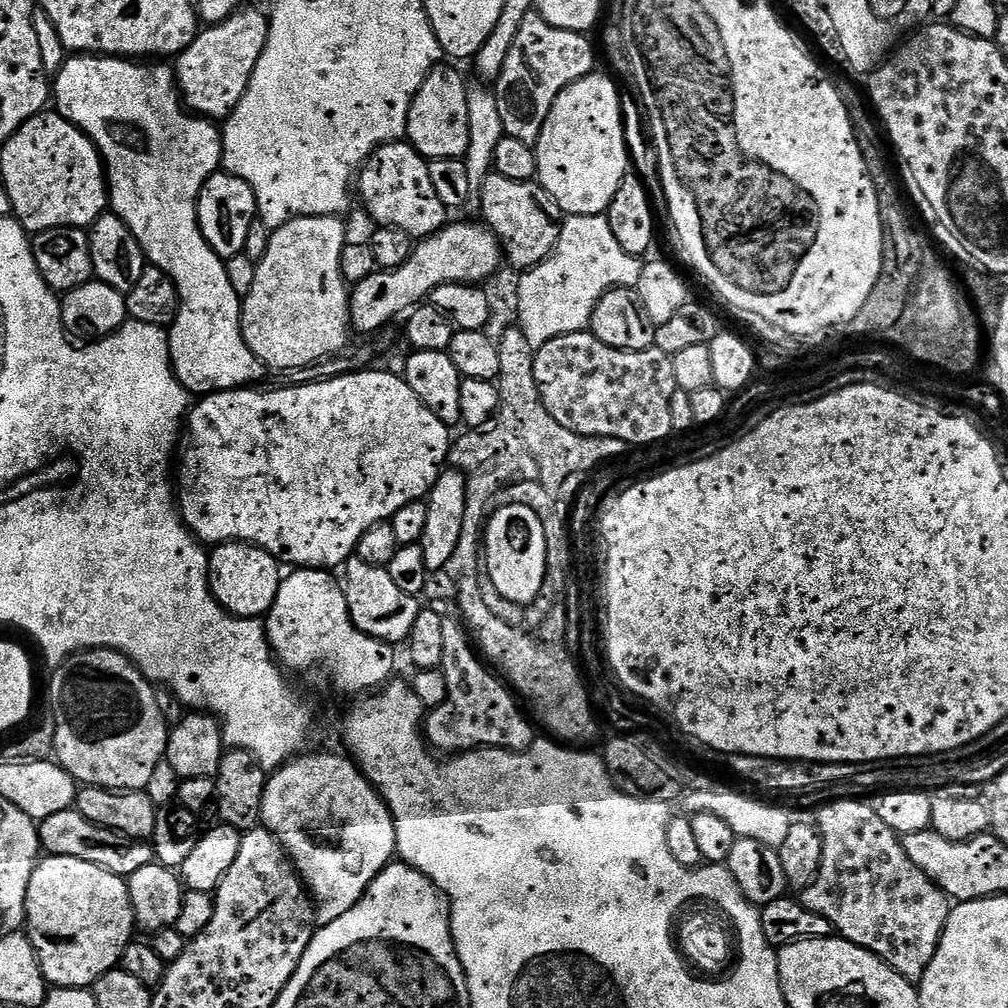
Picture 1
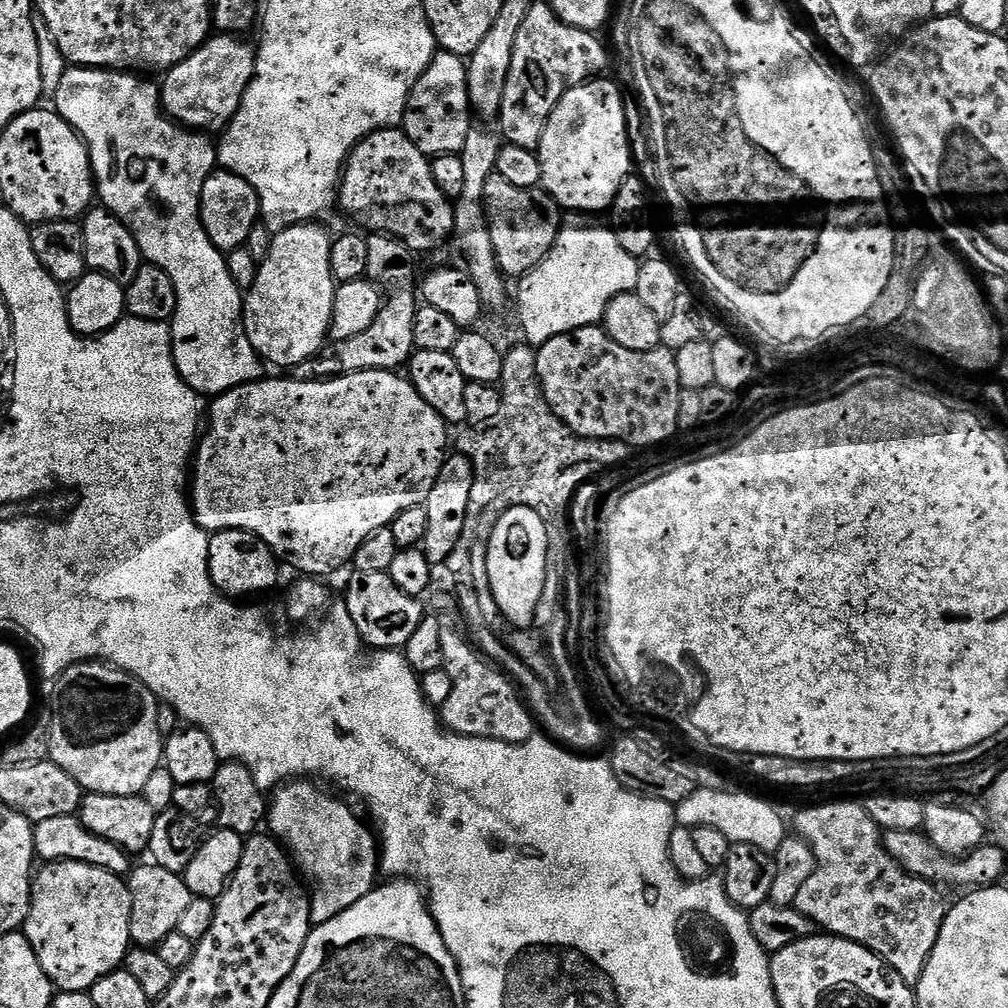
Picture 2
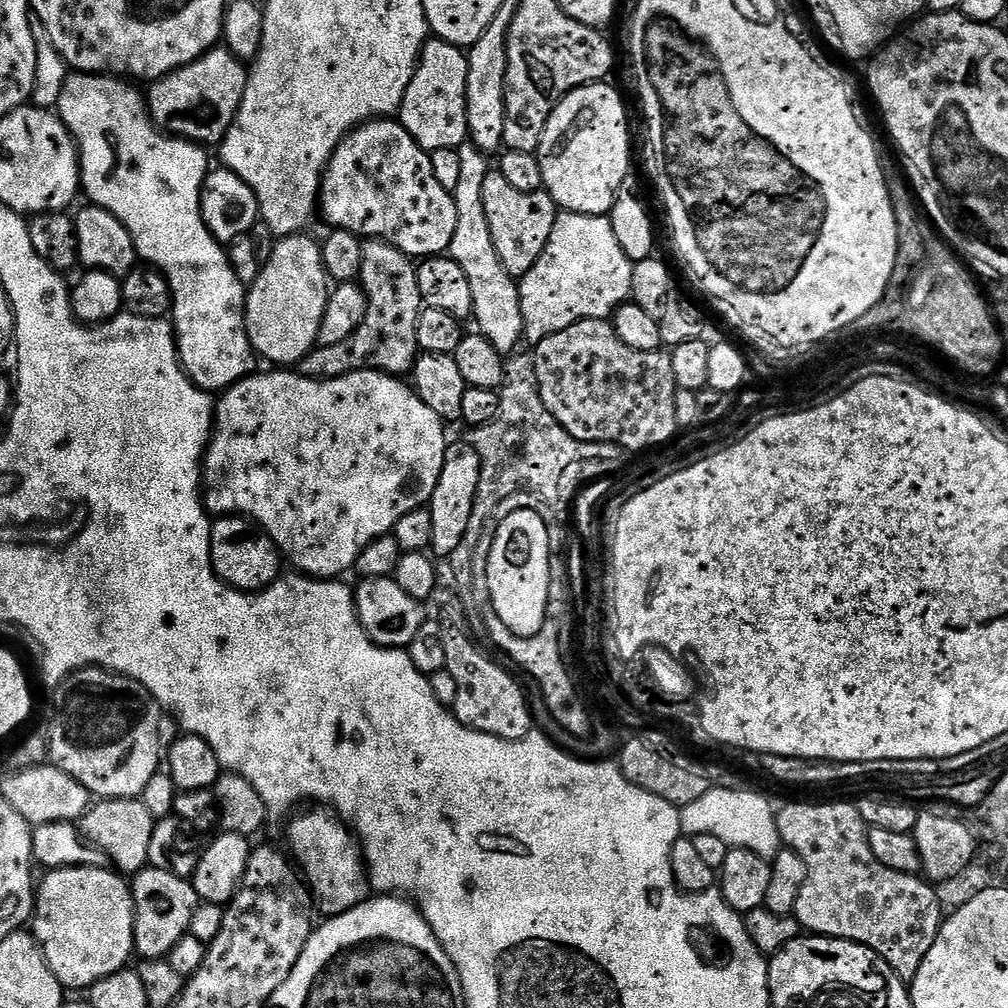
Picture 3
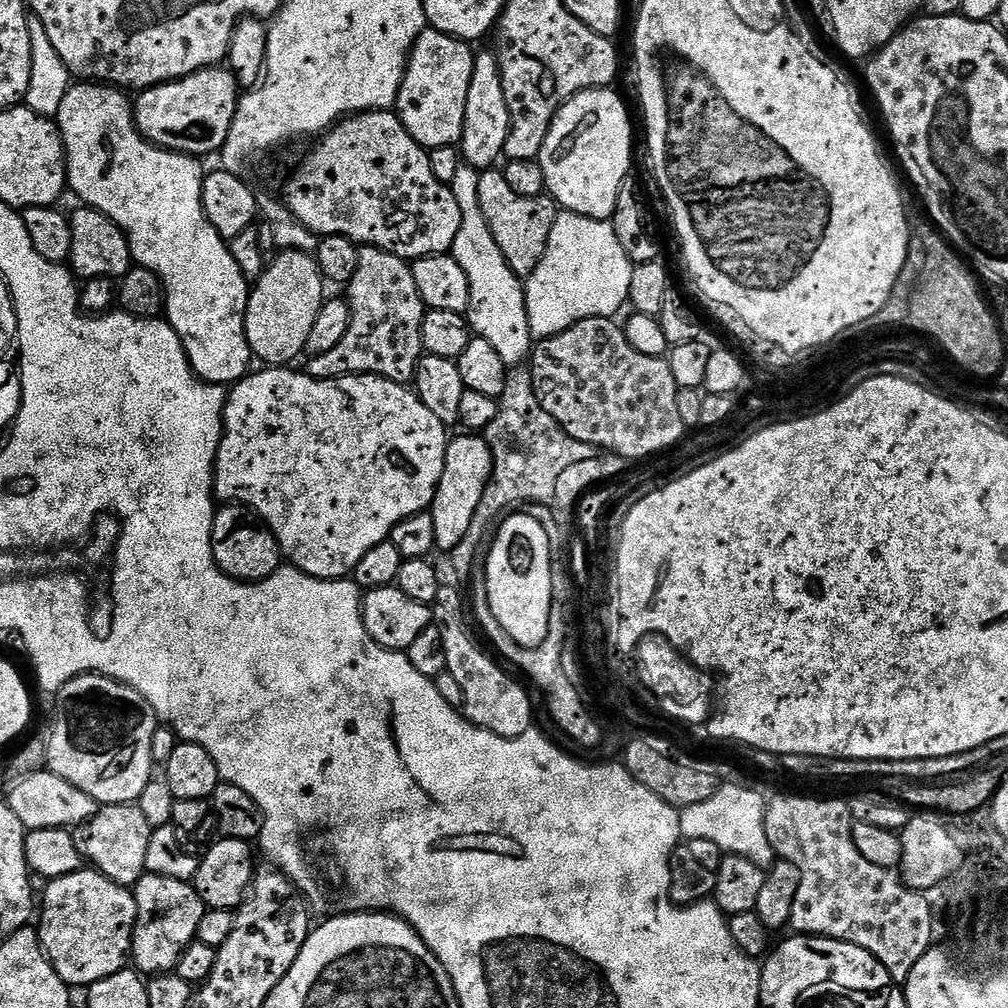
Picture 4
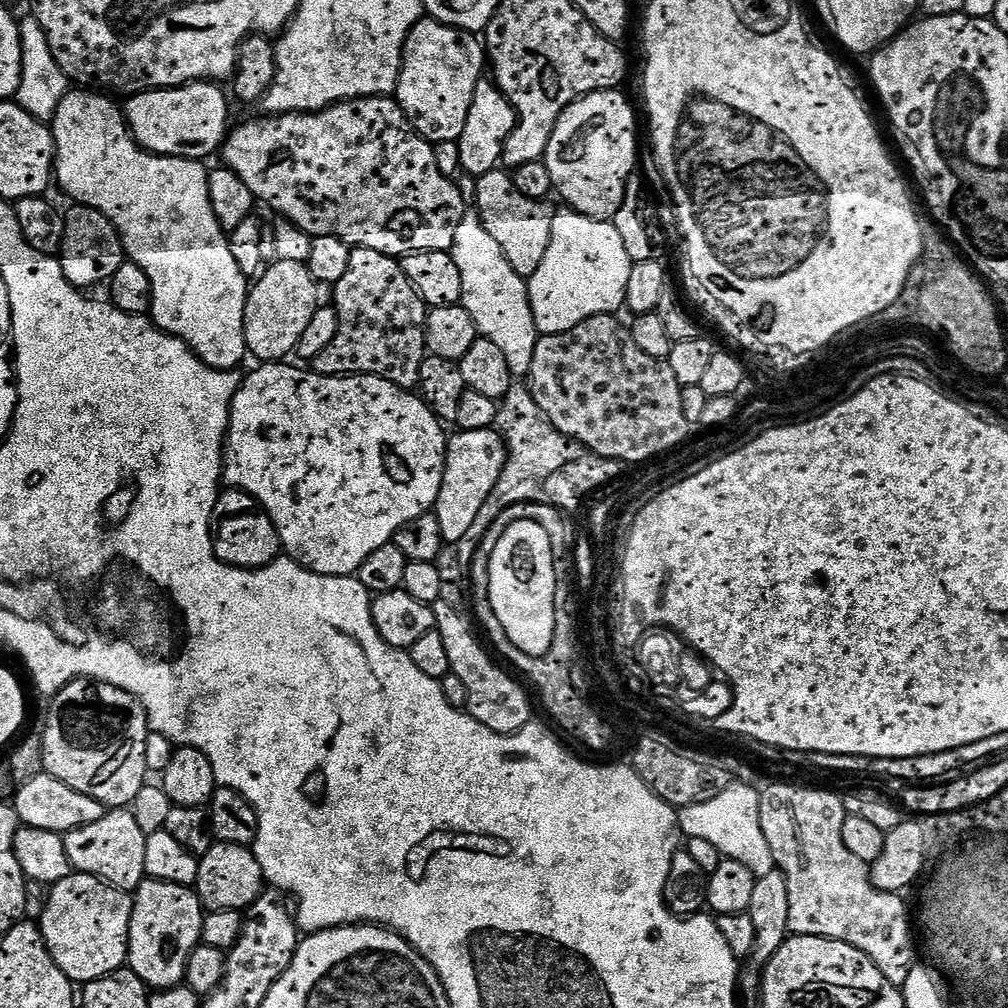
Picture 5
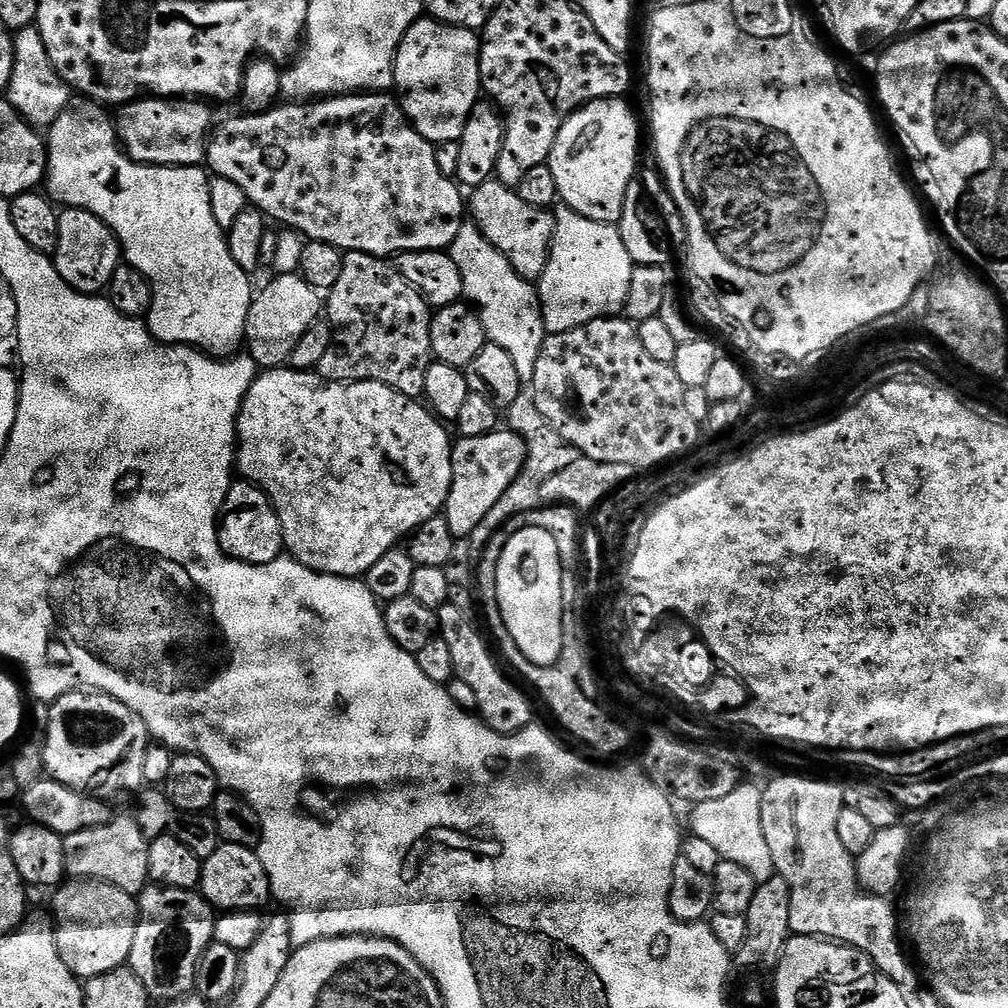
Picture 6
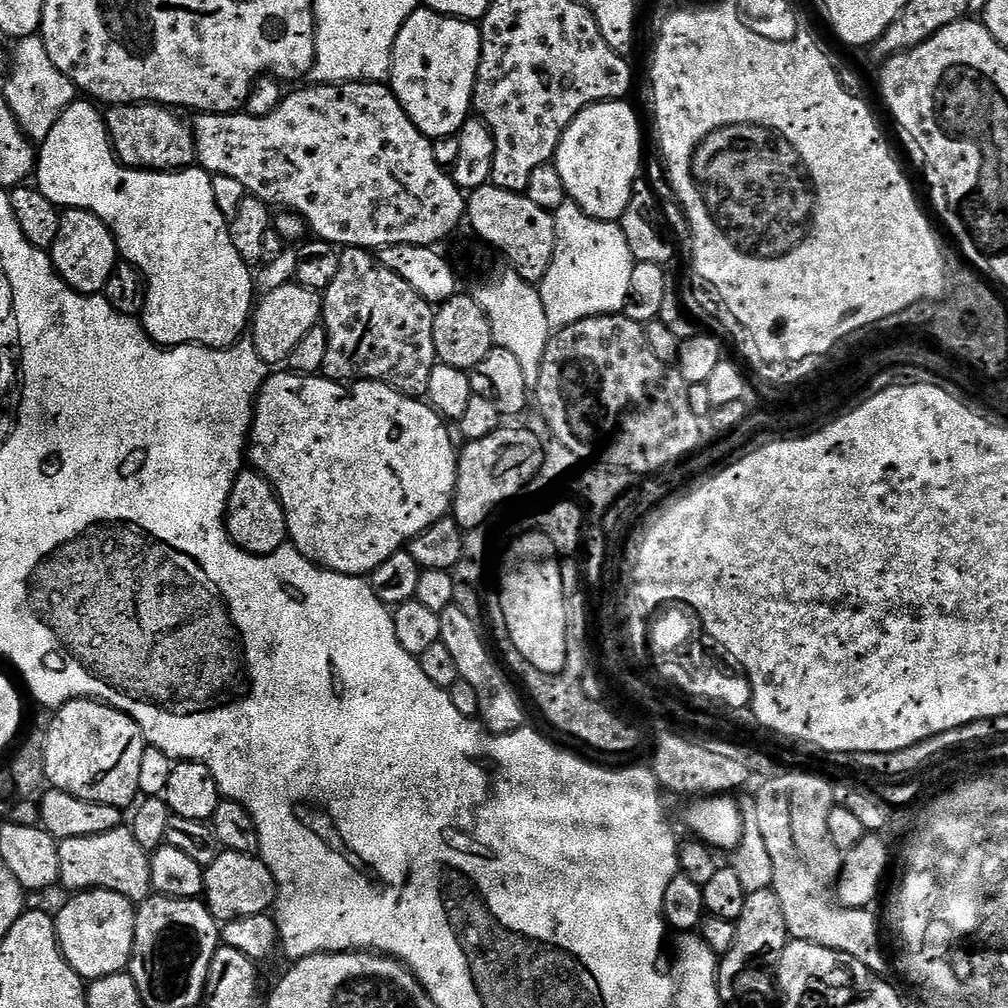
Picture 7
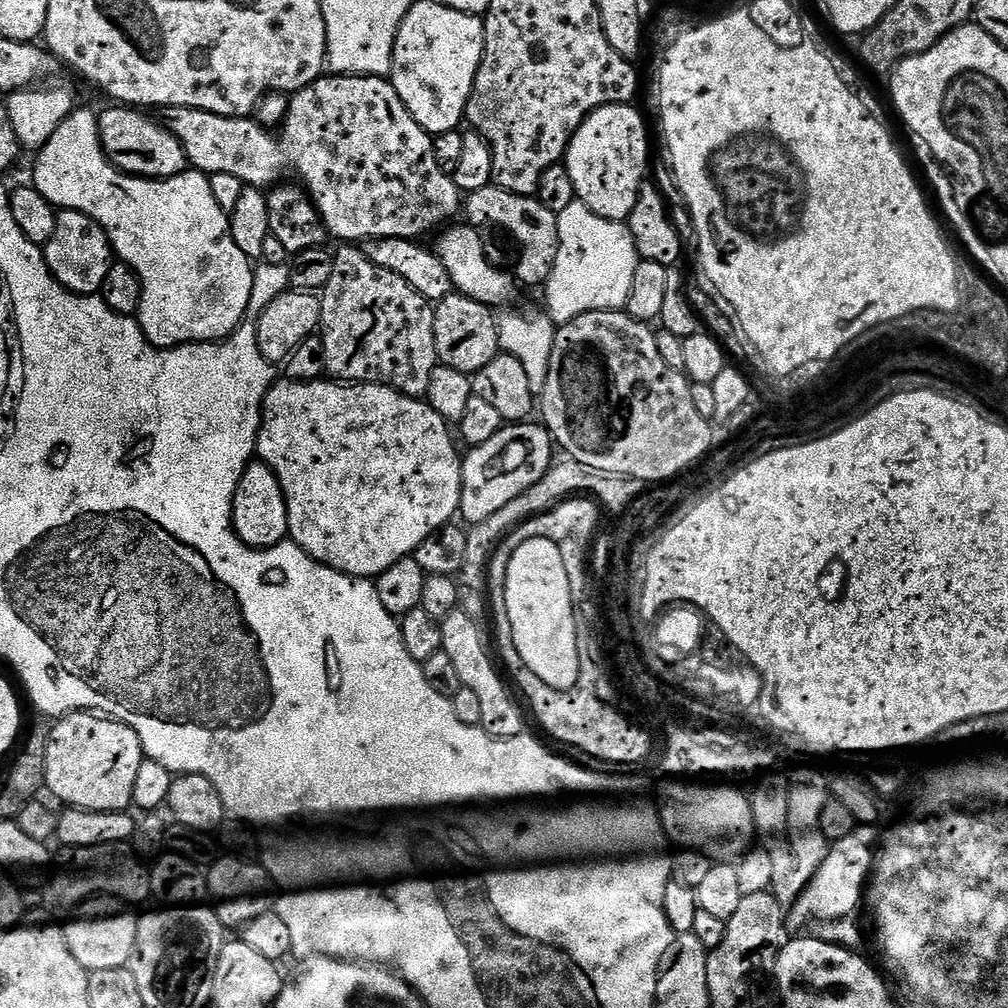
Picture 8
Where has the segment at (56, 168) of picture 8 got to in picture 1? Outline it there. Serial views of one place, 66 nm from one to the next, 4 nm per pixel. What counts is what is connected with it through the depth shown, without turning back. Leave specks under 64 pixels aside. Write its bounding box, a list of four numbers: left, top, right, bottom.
[54,55,266,398]

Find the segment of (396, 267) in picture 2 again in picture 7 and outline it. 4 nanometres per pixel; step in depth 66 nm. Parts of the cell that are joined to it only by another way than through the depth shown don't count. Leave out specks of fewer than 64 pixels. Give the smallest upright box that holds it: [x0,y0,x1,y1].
[322,248,438,397]

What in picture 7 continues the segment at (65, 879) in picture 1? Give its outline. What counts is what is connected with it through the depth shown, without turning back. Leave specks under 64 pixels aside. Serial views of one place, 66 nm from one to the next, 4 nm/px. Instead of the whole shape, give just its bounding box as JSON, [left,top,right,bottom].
[55,888,137,982]

